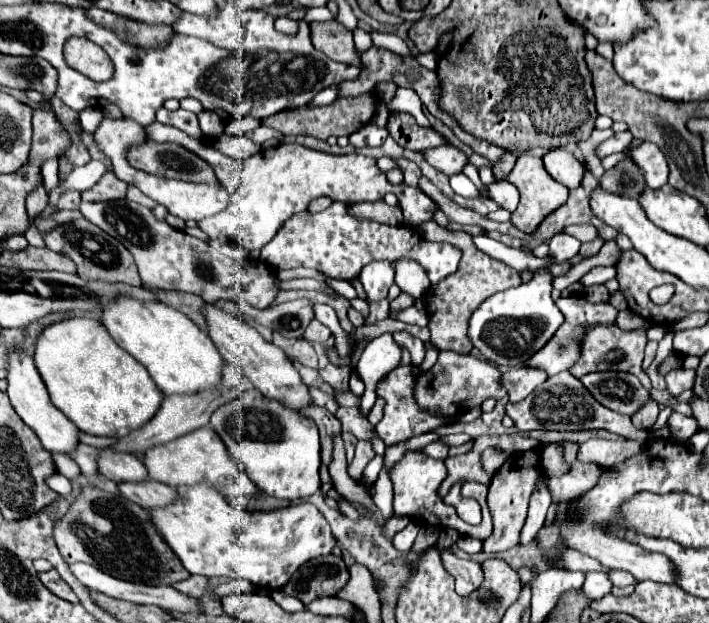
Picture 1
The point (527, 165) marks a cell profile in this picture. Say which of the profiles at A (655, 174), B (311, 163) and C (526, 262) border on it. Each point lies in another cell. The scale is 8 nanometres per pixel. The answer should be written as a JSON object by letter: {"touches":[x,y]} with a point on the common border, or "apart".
{"A":"apart","B":"apart","C":"apart"}

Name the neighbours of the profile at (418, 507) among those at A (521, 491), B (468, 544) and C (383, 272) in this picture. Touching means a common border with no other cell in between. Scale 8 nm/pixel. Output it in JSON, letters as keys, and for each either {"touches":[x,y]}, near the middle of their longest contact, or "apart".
{"A":{"touches":[492,522]},"B":{"touches":[472,537]},"C":"apart"}

